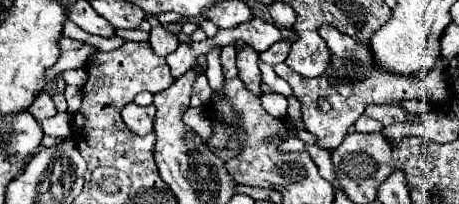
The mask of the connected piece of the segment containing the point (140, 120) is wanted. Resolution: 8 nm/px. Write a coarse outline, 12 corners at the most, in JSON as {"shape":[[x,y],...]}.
{"shape":[[128,103],[122,119],[136,135],[154,129],[156,107]]}

